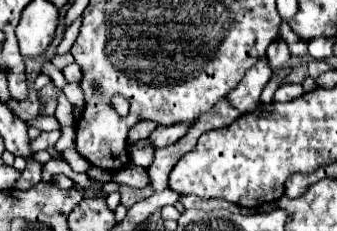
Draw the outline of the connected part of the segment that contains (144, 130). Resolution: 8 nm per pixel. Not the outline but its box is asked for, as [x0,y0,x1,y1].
[128,121,158,143]

